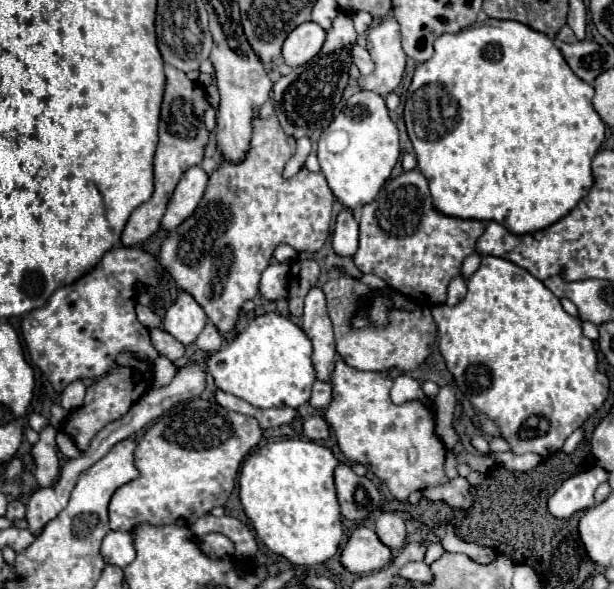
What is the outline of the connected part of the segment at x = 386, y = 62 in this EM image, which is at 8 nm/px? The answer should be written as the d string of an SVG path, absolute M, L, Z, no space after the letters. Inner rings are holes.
M393 17L383 19L379 25L369 29L367 43L371 45L369 55L375 63L375 69L371 75L361 75L357 83L363 91L373 91L385 97L399 87L405 71L407 57L401 47L399 23Z

